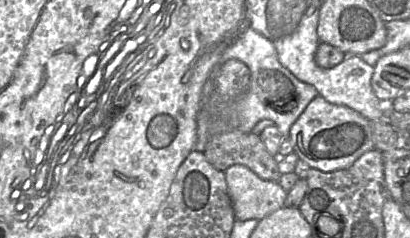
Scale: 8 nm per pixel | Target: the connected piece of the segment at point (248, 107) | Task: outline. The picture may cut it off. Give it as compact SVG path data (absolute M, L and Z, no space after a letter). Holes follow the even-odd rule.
M248 27L232 45L221 54L218 65L223 65L230 59L242 61L250 70L250 85L248 89L229 106L229 125L243 132L251 132L254 125L263 119L275 123L282 136L290 136L290 128L303 113L308 104L319 95L316 88L300 81L279 61L277 51L270 40ZM289 80L295 88L295 97L282 96L283 82Z

